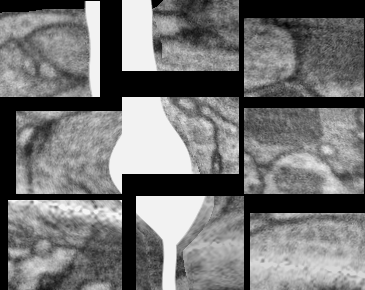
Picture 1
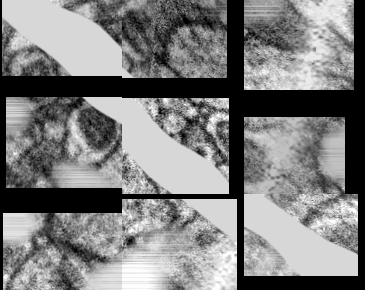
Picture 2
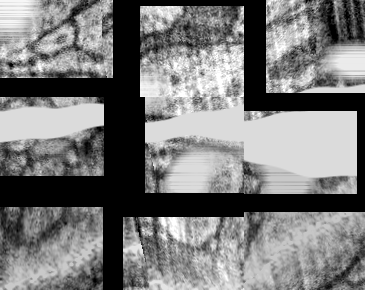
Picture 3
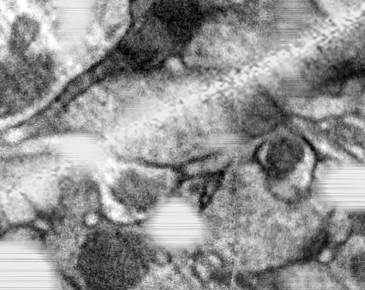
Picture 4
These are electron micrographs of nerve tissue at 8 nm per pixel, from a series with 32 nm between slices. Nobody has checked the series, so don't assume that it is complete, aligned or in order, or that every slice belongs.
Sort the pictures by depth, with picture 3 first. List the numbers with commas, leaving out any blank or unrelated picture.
3, 1, 4, 2

